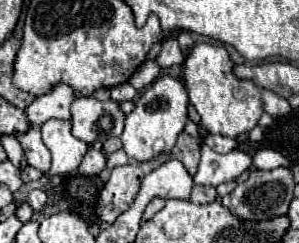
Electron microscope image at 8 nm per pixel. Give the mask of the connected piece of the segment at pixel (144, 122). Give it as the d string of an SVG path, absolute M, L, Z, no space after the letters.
M169 75L157 77L149 85L149 89L135 101L135 109L125 117L125 129L121 141L127 157L135 161L149 161L159 153L169 153L179 133L185 129L187 105L189 105L187 91L179 79L173 79Z

